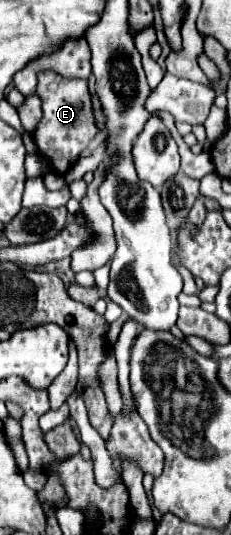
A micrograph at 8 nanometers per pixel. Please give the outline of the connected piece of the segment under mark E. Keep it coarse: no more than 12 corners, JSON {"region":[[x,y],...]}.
{"region":[[41,73],[33,139],[57,173],[97,135],[87,81]]}

